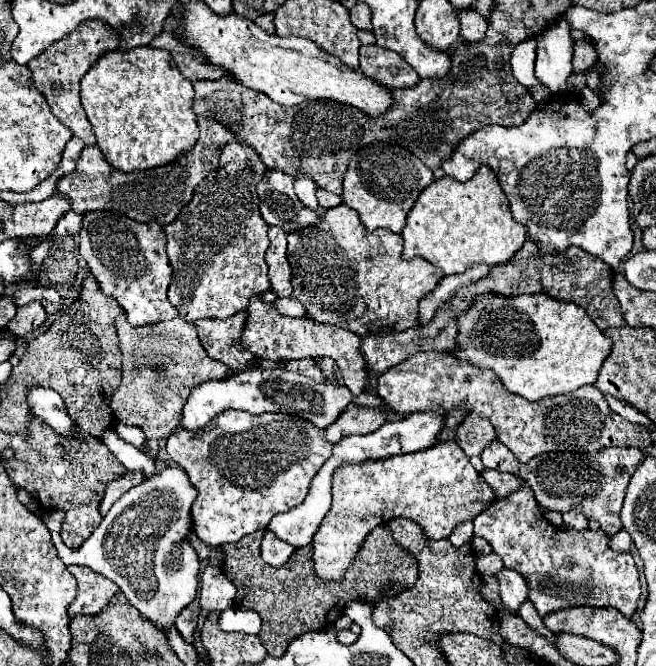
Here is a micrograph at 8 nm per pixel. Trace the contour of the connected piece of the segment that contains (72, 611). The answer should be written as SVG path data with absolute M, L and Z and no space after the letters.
M68 566L68 570L78 580L78 596L68 606L70 618L76 614L98 614L118 592L118 586L112 580L100 576L88 566Z

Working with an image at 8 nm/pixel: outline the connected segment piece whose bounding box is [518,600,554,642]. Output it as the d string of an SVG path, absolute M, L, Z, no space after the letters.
M526 600L520 608L518 608L518 614L532 626L532 628L536 628L542 636L546 636L550 642L554 642L554 638L550 636L550 630L544 626L544 622L540 620L540 616L538 616L538 612L536 612L536 608L532 606L532 602L530 600Z

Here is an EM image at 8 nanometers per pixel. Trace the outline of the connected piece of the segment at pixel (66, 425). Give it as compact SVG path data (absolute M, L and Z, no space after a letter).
M30 388L28 404L32 408L32 414L42 418L42 422L46 422L56 434L62 434L64 438L76 438L78 426L68 416L58 392L52 388Z

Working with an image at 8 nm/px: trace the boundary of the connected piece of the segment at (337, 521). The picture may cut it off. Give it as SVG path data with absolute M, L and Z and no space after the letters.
M440 440L426 450L392 456L386 460L364 462L364 464L344 464L334 472L332 508L326 514L324 522L320 524L320 528L312 540L314 570L316 570L318 578L322 578L322 580L340 582L344 578L348 566L354 562L362 542L376 526L386 524L388 520L398 518L398 516L412 518L412 522L422 526L426 538L442 540L452 534L452 530L454 530L454 526L458 526L458 522L474 520L478 514L482 514L482 510L488 510L494 500L496 500L494 488L484 482L484 478L474 470L474 466L468 462L468 456L454 440Z

